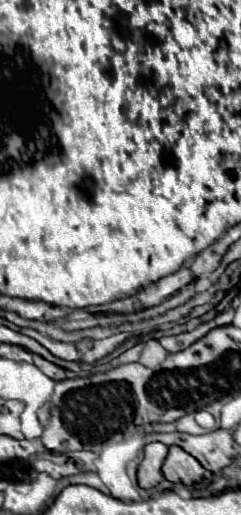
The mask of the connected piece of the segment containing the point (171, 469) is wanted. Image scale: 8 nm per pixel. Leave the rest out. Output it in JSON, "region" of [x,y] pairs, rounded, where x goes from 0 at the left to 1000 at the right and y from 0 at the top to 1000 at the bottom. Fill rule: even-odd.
{"region":[[[701,868],[701,883],[676,899],[676,922],[710,938],[759,938],[759,942],[809,942],[834,934],[851,911],[842,903],[768,880],[751,868]]]}

